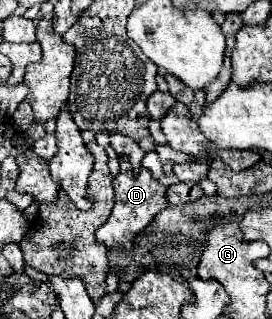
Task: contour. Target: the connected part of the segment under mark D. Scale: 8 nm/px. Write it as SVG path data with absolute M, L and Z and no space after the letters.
M120 159L120 175L114 179L114 191L116 191L116 203L114 209L108 217L108 221L96 231L98 241L102 241L106 247L116 247L116 245L124 245L128 247L132 243L132 239L136 237L136 233L140 233L158 211L162 211L168 203L166 203L166 185L160 185L152 171L148 169L140 169L138 175L134 175L134 171L130 171L130 163L126 163L126 159Z

